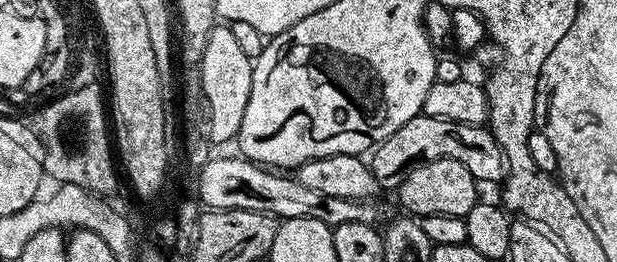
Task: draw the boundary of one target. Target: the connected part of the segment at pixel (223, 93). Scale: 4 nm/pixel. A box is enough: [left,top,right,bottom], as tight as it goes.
[201,27,253,141]

